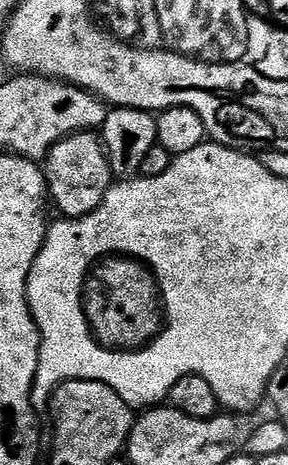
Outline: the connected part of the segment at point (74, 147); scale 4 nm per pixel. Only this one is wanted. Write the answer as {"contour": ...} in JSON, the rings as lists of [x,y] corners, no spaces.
{"contour":[[[94,133],[70,134],[62,138],[45,159],[47,194],[55,201],[63,218],[83,218],[101,204],[113,178],[109,173],[106,155],[100,139]]]}

